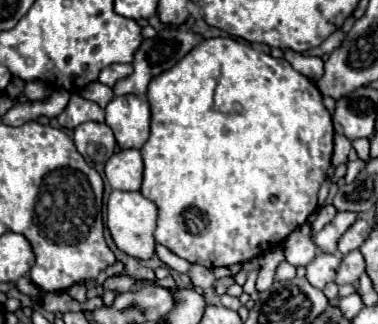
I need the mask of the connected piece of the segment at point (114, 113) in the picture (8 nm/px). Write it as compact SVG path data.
M134 95L114 97L106 105L106 125L114 131L114 137L116 137L116 143L120 149L142 149L142 145L150 137L150 105L148 105L148 101L134 97Z

